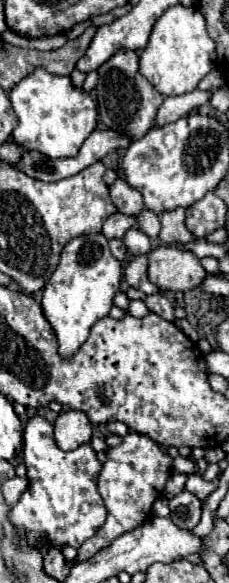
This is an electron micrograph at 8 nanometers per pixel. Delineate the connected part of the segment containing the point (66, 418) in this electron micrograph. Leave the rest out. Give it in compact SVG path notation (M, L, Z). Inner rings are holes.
M66 411L54 423L54 439L62 451L74 451L92 439L92 425L82 411Z

